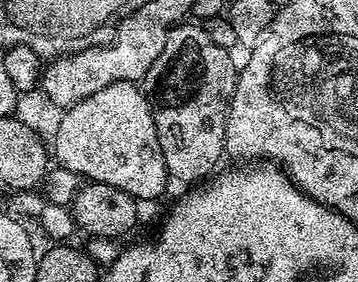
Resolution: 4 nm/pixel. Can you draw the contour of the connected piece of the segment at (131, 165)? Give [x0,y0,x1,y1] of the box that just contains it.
[51,81,170,203]

